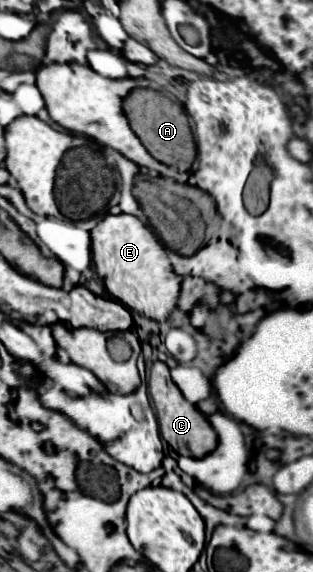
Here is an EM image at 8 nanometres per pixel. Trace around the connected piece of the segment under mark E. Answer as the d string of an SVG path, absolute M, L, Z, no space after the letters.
M108 214L90 232L92 258L98 276L104 280L106 290L120 300L126 308L136 310L156 322L162 322L176 308L182 278L172 270L166 248L148 226L132 214Z

